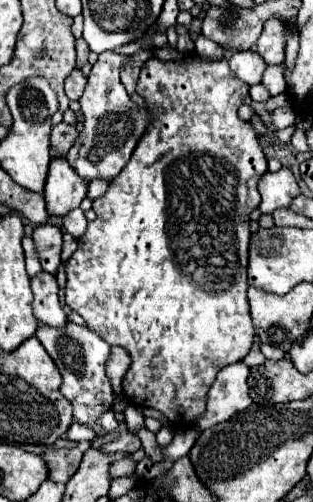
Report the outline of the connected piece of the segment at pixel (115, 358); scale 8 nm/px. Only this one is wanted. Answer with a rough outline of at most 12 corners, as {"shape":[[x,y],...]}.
{"shape":[[111,347],[107,377],[115,393],[121,393],[121,379],[131,359],[123,347]]}

